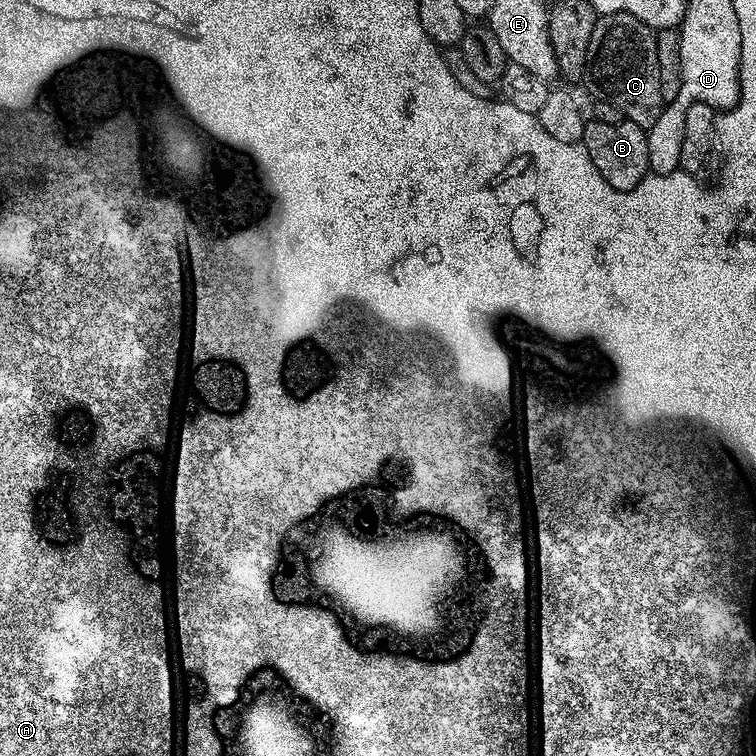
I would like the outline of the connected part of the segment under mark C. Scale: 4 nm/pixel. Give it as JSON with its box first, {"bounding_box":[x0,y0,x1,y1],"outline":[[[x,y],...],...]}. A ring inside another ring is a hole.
{"bounding_box":[582,12,666,130],"outline":[[[615,12],[609,16],[600,16],[594,26],[594,34],[590,34],[582,77],[583,83],[588,83],[590,95],[605,100],[614,111],[624,115],[621,117],[627,123],[637,124],[645,130],[651,130],[654,122],[658,122],[666,103],[666,97],[660,93],[660,56],[656,53],[656,40],[652,36],[655,36],[653,29],[646,27],[642,21],[630,14]]]}

